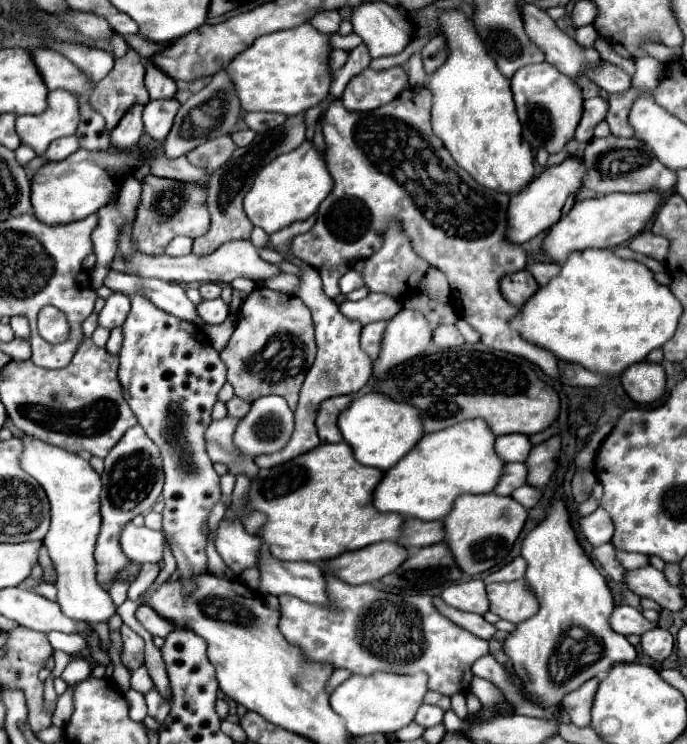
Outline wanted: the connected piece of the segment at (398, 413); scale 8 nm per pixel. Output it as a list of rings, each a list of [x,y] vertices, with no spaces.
[[[376,391],[356,397],[338,417],[338,427],[344,441],[354,449],[356,459],[362,465],[378,467],[382,471],[394,467],[424,435],[424,427],[420,427],[420,411],[416,411],[410,403],[396,403],[394,399],[388,399]]]

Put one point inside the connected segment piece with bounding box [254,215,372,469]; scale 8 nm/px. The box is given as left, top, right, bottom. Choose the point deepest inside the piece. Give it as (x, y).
(340, 368)

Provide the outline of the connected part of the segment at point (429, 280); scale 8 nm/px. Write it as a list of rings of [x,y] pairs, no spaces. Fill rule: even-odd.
[[[430,267],[426,277],[420,282],[418,291],[428,295],[430,299],[446,303],[446,299],[450,297],[450,287],[448,287],[448,279],[446,279],[444,271],[440,271],[436,267]]]

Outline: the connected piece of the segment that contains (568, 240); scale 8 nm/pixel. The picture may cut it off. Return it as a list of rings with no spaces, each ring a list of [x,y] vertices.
[[[656,191],[636,193],[636,195],[612,193],[612,195],[596,197],[596,199],[576,201],[574,207],[570,209],[570,213],[566,217],[562,217],[550,229],[550,233],[548,233],[546,241],[544,241],[544,253],[552,261],[564,263],[572,251],[608,249],[608,247],[612,249],[612,247],[618,247],[624,241],[628,241],[634,235],[638,235],[638,233],[644,231],[646,223],[660,209],[660,205],[662,205],[662,201],[664,201],[666,195],[668,195],[668,191],[664,191],[664,195],[656,195]]]

